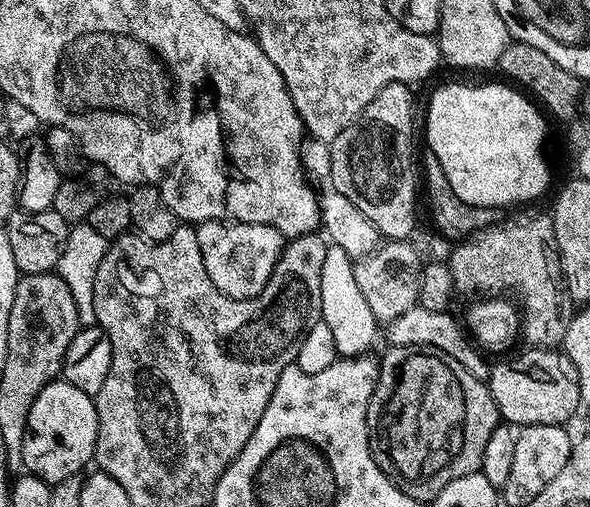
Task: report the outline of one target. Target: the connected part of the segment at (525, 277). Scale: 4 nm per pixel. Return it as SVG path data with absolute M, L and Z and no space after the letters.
M546 213L504 222L455 245L458 247L448 257L455 291L459 295L479 290L482 296L502 296L510 289L515 295L510 294L520 303L521 337L524 342L526 338L525 345L530 348L561 347L570 327L572 303L562 276L553 217Z

